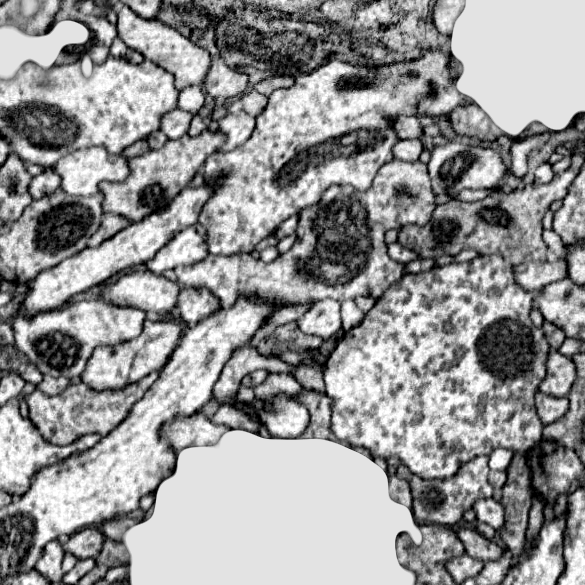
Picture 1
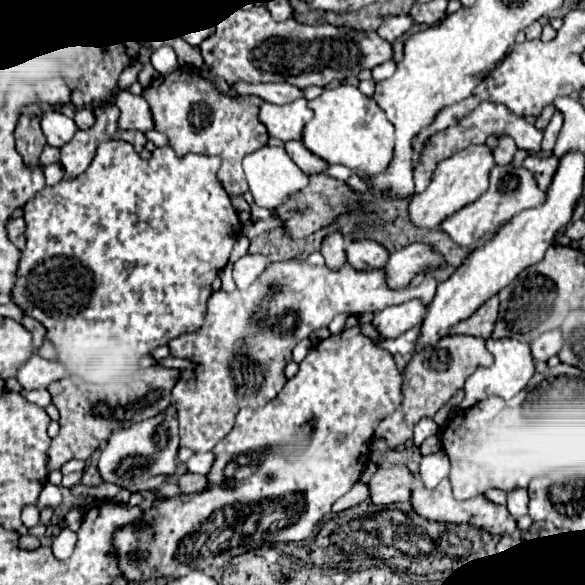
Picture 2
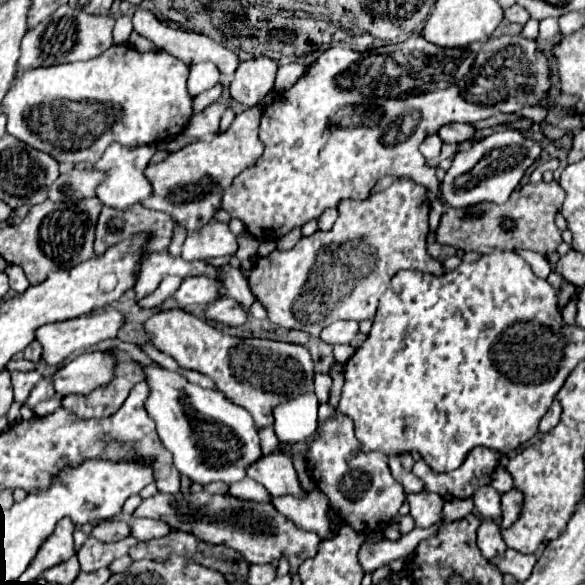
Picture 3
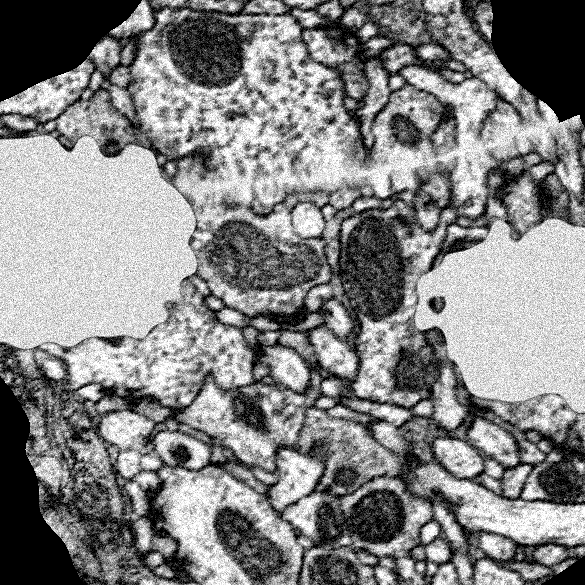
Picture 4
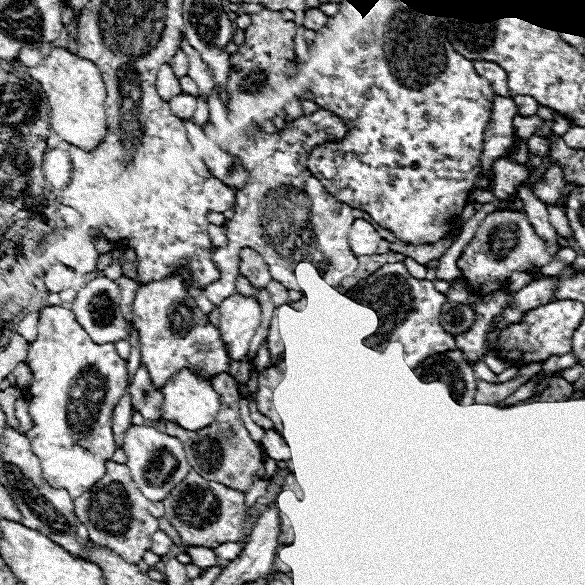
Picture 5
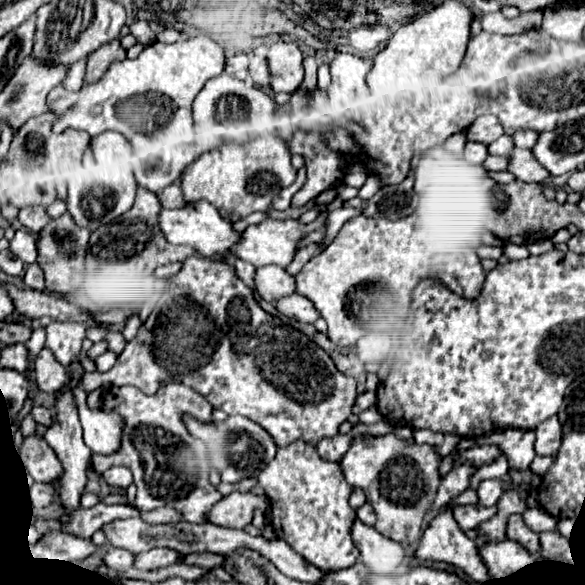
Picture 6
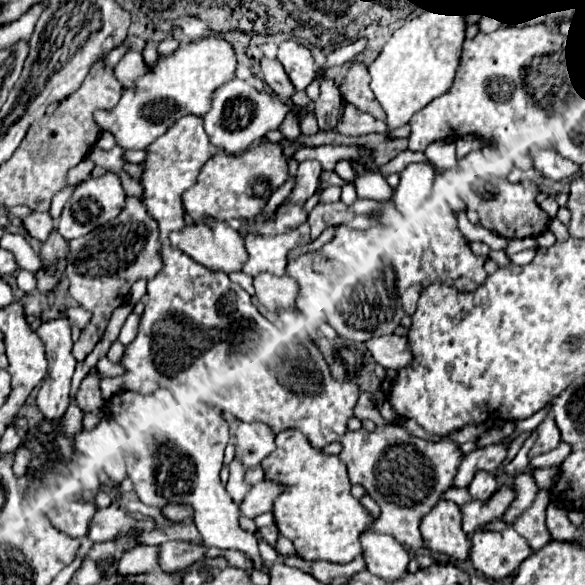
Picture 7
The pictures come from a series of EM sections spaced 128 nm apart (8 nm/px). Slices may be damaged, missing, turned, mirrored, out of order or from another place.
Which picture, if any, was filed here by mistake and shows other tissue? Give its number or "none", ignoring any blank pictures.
none

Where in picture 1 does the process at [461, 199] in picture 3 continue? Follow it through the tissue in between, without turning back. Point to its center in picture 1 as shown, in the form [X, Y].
[453, 167]

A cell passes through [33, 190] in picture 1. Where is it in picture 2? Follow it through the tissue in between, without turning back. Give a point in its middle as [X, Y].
[541, 347]

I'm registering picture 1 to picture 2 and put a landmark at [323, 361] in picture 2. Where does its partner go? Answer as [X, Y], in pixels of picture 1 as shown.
[278, 219]

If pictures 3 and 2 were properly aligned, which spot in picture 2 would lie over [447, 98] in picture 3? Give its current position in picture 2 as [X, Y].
[185, 516]

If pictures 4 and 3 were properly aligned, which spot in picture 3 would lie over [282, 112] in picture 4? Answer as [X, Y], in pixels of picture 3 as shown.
[448, 386]

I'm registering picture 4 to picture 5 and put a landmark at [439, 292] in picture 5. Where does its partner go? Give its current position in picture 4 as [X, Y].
[402, 194]

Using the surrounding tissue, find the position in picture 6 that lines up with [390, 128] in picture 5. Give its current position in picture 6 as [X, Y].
[477, 345]

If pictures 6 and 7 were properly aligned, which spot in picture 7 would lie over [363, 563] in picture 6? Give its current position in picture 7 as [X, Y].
[360, 562]

